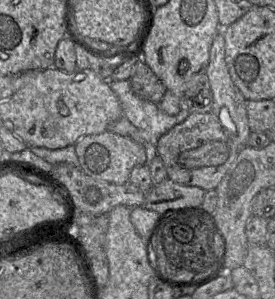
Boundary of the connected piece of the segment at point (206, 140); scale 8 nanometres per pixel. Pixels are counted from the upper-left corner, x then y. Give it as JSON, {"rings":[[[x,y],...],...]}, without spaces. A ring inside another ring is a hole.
{"rings":[[[212,112],[190,113],[182,122],[163,134],[156,142],[156,154],[162,159],[167,178],[184,185],[196,186],[205,191],[215,190],[234,162],[241,148],[237,147]]]}

